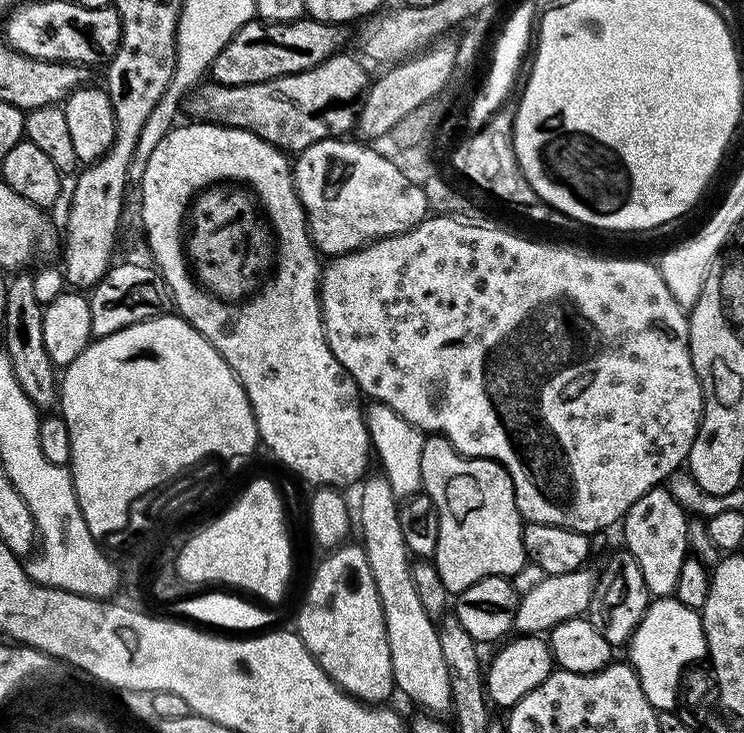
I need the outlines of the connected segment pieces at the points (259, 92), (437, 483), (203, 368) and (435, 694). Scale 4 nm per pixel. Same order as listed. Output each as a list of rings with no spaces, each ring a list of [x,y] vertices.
[[[337,54],[326,62],[314,66],[305,72],[293,76],[274,78],[257,84],[246,86],[222,86],[215,82],[204,82],[191,93],[192,112],[197,121],[210,124],[225,124],[227,128],[241,128],[253,132],[270,142],[285,154],[299,154],[306,146],[314,146],[314,142],[329,138],[340,138],[357,123],[358,105],[368,91],[370,75],[352,56]]]
[[[443,436],[425,439],[421,454],[421,485],[432,499],[438,518],[438,546],[434,563],[440,580],[453,594],[466,591],[487,576],[511,578],[522,571],[526,563],[524,530],[520,511],[516,509],[516,491],[510,474],[494,460],[463,456]]]
[[[178,314],[154,316],[150,320],[143,320],[137,324],[126,326],[109,336],[93,339],[88,348],[82,350],[82,354],[78,354],[78,358],[74,358],[74,362],[70,362],[63,369],[62,379],[58,384],[58,408],[61,408],[59,411],[62,413],[65,425],[69,430],[69,444],[72,451],[70,461],[72,484],[76,488],[76,497],[80,502],[80,509],[92,535],[99,532],[109,532],[109,529],[120,525],[121,521],[124,520],[125,505],[128,504],[128,500],[136,496],[141,489],[156,483],[160,477],[173,472],[173,469],[196,460],[201,453],[241,453],[248,452],[248,449],[258,446],[256,419],[252,413],[248,395],[240,384],[240,377],[225,362],[220,351],[201,332],[194,330],[194,326],[187,324]]]
[[[385,475],[371,476],[363,481],[364,489],[360,492],[360,532],[364,535],[362,547],[384,611],[386,634],[390,642],[392,677],[398,692],[409,696],[418,707],[425,708],[428,711],[425,713],[451,713],[452,676],[442,654],[437,625],[434,620],[432,624],[428,617],[424,600],[416,589],[416,580],[412,577],[413,561],[404,541],[398,499],[391,494],[390,482]]]

